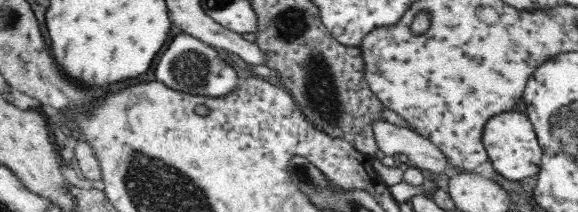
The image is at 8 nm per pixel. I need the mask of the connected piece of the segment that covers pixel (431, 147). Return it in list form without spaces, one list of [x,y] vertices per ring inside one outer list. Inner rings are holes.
[[[376,121],[374,135],[378,151],[392,157],[398,153],[404,154],[429,179],[439,175],[452,176],[468,172],[464,168],[451,167],[448,157],[435,144],[414,130],[388,121]]]

